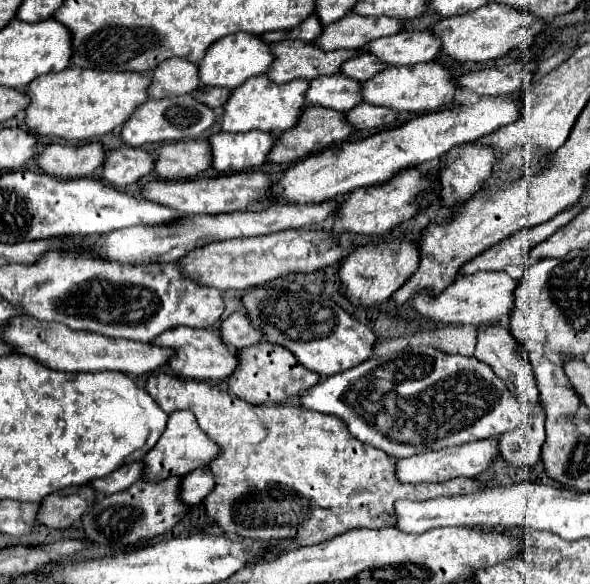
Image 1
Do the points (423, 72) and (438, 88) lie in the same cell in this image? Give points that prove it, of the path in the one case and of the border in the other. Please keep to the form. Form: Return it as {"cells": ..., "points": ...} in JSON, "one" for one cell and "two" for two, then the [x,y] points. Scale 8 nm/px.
{"cells":"one","points":[[439,82]]}

